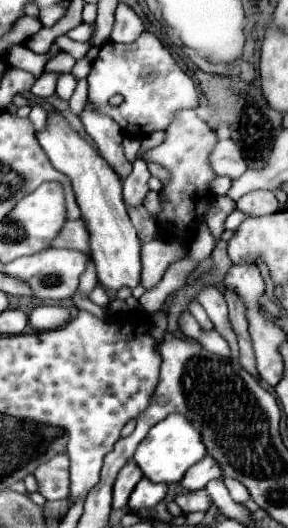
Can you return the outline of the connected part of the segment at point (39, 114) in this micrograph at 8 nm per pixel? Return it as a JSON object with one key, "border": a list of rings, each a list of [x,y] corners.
{"border":[[[35,105],[35,107],[31,107],[31,121],[33,121],[33,125],[35,125],[35,129],[39,131],[39,129],[43,129],[43,125],[45,125],[45,121],[47,121],[47,113],[45,113],[45,109],[43,107],[39,107],[39,105]]]}

